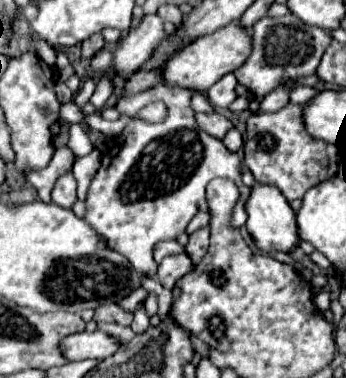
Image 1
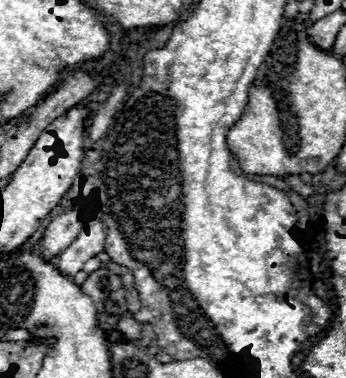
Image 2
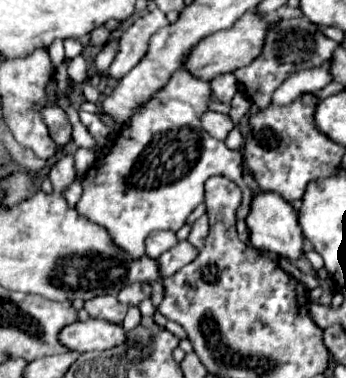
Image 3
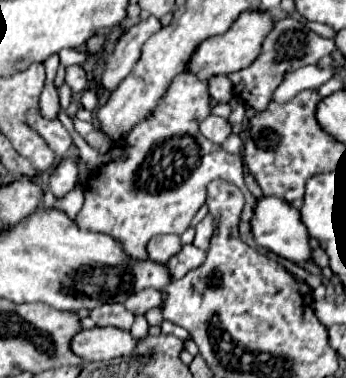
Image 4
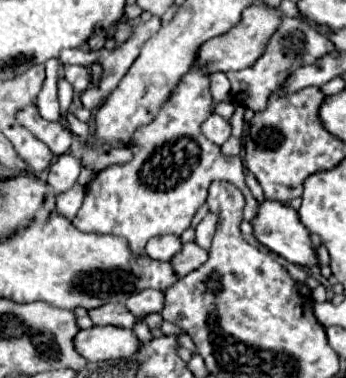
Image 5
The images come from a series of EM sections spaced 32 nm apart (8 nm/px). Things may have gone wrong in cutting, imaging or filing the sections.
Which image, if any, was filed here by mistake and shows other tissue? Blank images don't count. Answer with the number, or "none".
2

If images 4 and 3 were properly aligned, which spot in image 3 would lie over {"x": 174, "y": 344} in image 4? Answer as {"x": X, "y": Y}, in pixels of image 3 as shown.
{"x": 166, "y": 339}

